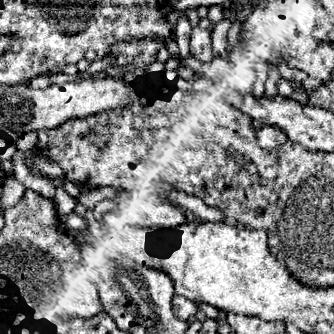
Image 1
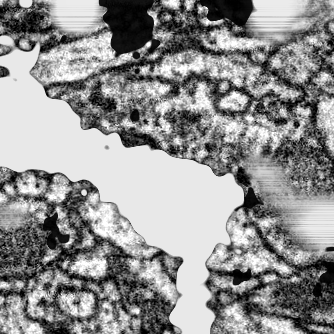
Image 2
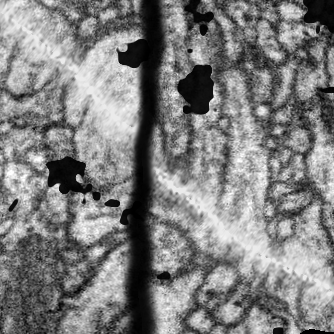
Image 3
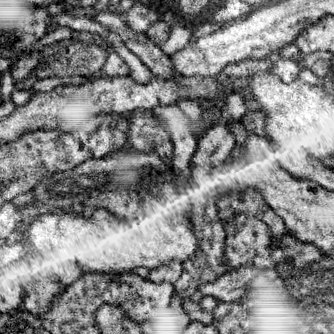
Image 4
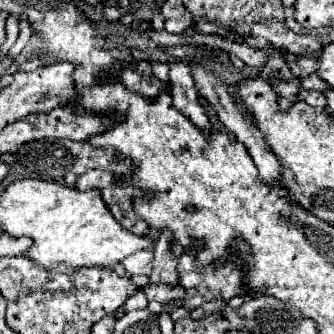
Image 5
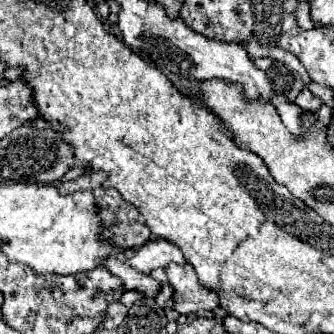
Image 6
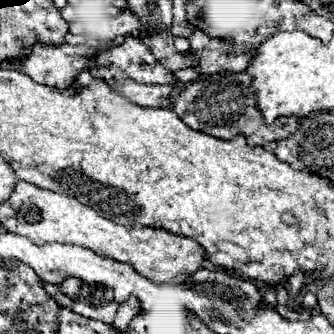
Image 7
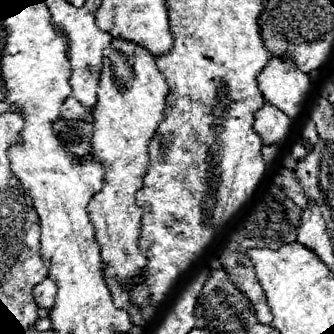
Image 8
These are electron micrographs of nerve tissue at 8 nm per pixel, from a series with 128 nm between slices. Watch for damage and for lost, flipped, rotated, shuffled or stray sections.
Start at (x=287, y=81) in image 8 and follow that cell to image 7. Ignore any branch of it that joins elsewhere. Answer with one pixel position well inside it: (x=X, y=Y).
(x=55, y=65)

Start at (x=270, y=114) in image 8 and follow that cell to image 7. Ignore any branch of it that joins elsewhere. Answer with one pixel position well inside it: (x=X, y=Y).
(x=150, y=95)

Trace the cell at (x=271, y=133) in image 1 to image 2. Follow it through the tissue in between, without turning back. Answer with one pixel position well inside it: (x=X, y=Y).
(x=237, y=102)

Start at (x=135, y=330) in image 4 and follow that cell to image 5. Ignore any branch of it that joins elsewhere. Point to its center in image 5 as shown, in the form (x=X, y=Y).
(x=102, y=333)

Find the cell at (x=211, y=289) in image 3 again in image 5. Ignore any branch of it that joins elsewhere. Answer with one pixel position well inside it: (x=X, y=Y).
(x=317, y=99)

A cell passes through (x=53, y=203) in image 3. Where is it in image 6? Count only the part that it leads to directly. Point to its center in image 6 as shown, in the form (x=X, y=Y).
(x=133, y=280)

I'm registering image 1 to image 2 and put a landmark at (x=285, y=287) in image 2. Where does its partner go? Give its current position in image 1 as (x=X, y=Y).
(x=295, y=330)

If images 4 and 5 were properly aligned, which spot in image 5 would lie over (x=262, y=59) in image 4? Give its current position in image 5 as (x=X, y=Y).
(x=293, y=81)

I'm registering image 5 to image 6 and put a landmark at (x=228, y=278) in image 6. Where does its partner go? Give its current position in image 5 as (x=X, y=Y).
(x=228, y=278)

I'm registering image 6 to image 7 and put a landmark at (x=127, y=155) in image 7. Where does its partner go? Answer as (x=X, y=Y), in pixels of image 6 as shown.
(x=211, y=207)

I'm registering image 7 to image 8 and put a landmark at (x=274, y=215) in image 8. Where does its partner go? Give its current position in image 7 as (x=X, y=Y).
(x=238, y=80)

